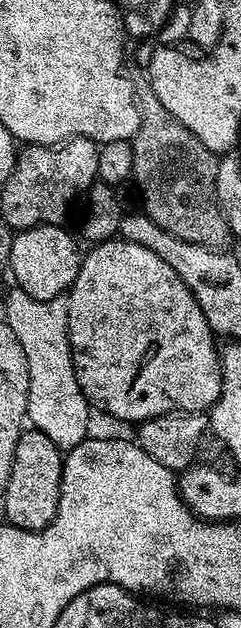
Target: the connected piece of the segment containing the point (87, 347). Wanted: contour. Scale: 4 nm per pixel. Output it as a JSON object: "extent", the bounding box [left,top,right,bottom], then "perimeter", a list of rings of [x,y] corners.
{"extent":[66,238,224,422],"perimeter":[[[113,238],[104,240],[101,244],[91,245],[83,253],[80,269],[74,278],[72,287],[66,293],[66,299],[68,301],[68,333],[70,334],[74,370],[78,378],[78,386],[93,409],[101,408],[106,415],[113,416],[116,420],[143,422],[155,416],[166,416],[178,412],[204,414],[218,402],[224,375],[220,373],[217,337],[214,335],[212,327],[206,322],[206,314],[202,314],[196,299],[190,294],[187,286],[182,282],[182,278],[178,278],[178,274],[174,274],[174,270],[170,270],[170,265],[162,262],[162,258],[158,258],[158,254],[154,254],[154,250],[146,250],[146,246],[138,246],[123,238]]]}

